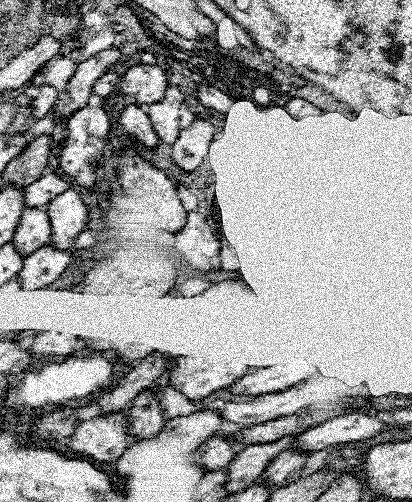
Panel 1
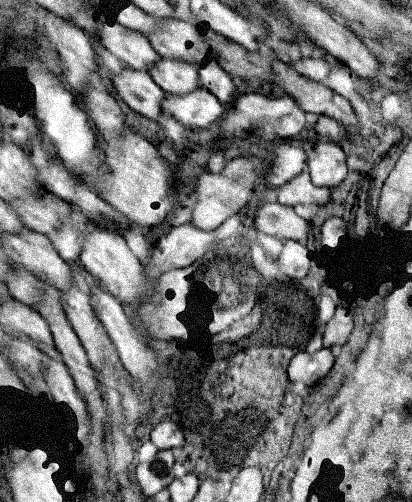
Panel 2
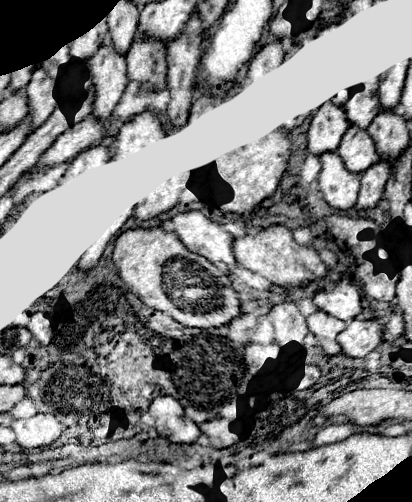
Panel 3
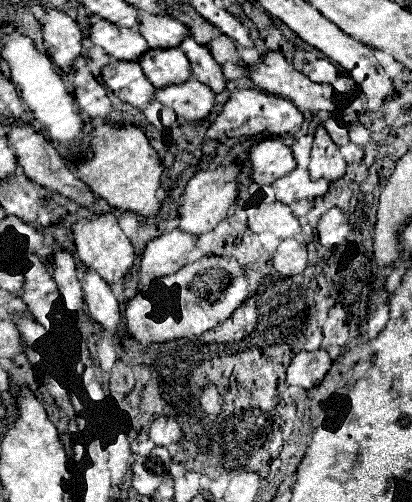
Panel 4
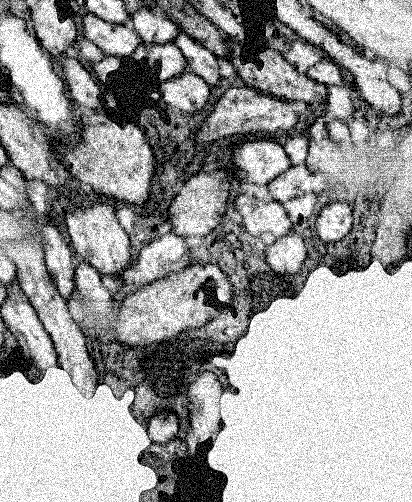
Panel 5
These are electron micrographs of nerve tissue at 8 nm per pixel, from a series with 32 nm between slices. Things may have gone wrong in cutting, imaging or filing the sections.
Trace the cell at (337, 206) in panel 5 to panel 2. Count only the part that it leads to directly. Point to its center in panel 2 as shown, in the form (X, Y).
(333, 234)

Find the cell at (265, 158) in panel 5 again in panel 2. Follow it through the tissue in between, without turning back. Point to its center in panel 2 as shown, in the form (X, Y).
(288, 162)

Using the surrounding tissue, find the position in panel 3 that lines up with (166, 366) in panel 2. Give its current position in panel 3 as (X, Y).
(95, 284)

